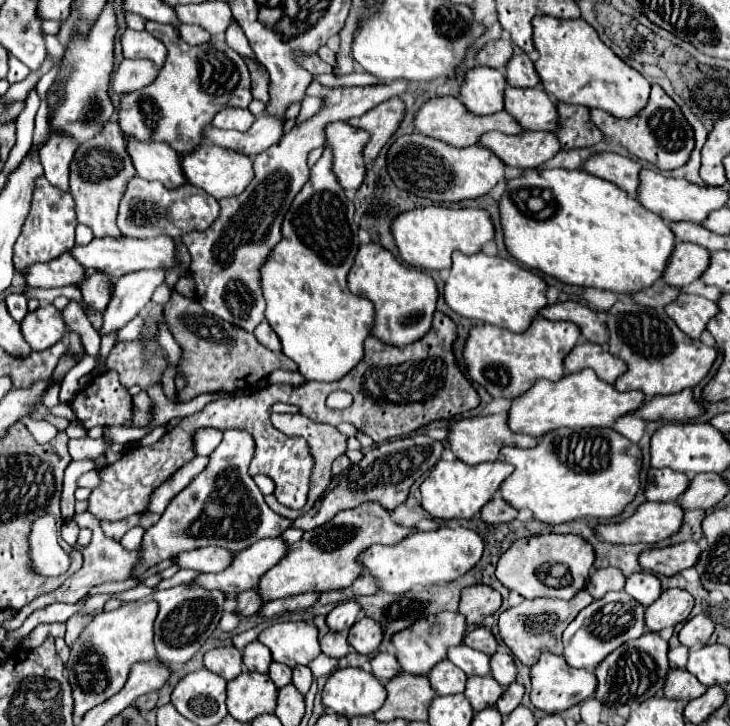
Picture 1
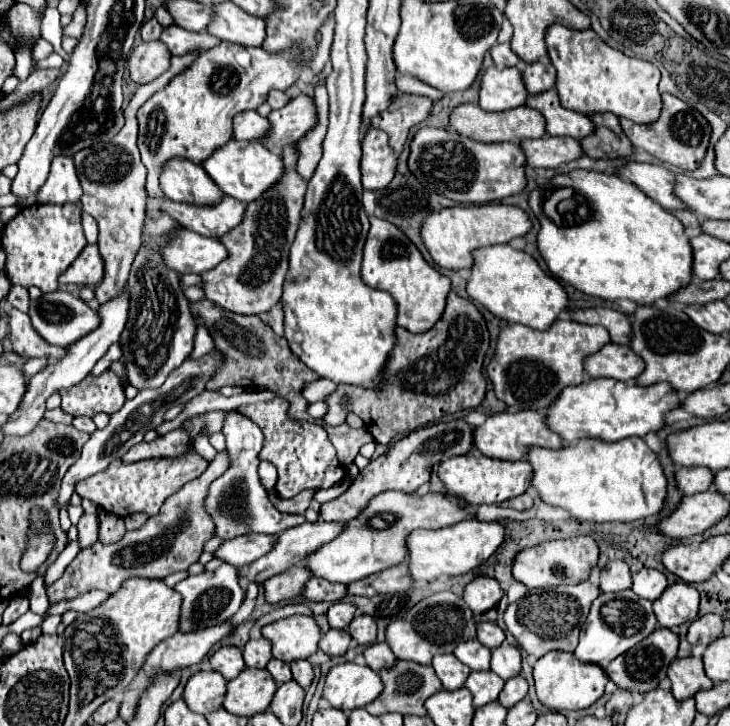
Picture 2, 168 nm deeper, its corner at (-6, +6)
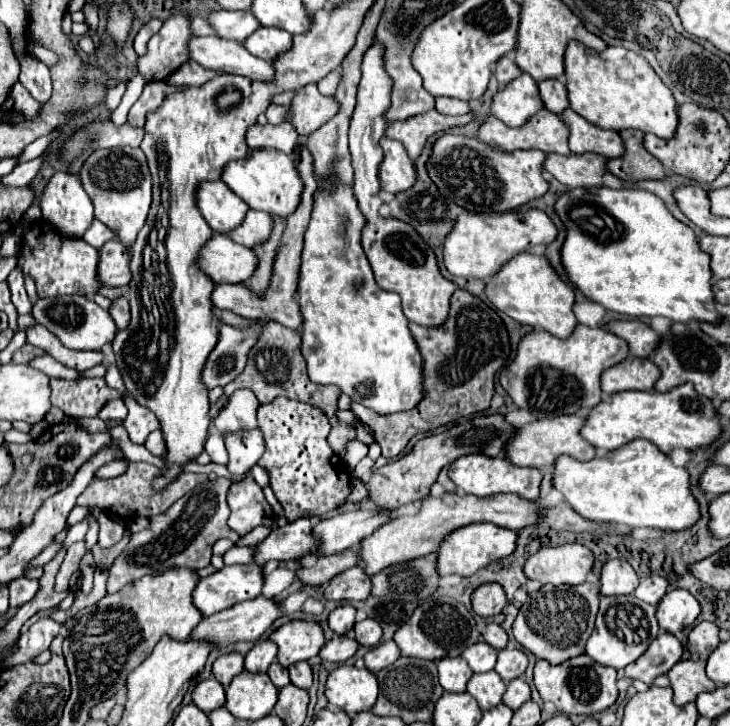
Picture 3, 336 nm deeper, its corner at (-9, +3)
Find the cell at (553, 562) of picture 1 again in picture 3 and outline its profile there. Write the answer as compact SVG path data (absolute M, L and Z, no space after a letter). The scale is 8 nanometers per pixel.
M562 544L556 548L540 548L524 564L524 574L542 584L582 584L592 570L594 554L582 544Z

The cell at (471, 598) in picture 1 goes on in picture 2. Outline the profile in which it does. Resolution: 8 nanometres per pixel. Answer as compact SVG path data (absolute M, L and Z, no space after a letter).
M475 577L467 587L465 587L465 601L471 607L475 615L481 615L489 609L493 609L503 597L503 589L499 583L491 577Z

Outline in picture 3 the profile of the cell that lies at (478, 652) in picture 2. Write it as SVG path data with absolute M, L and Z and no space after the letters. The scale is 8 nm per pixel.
M476 642L472 646L468 646L464 652L462 652L462 658L468 662L468 666L474 670L474 672L488 672L494 668L496 664L496 650L492 646L488 646L486 642Z

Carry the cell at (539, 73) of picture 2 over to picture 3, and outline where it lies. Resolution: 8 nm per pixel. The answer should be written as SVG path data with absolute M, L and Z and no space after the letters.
M558 78L552 80L542 80L538 84L540 90L540 98L544 102L544 108L548 108L554 114L560 114L566 106L568 106L568 94L566 94L566 86L564 82L560 82Z

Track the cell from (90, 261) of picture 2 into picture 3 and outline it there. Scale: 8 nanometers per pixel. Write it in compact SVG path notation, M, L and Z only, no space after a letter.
M118 240L106 242L100 248L98 282L102 282L102 286L126 286L132 278L128 262L128 250Z

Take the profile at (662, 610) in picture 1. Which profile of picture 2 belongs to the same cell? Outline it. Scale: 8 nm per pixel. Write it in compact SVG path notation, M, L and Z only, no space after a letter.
M683 581L667 587L667 591L663 591L663 595L657 601L653 601L653 611L659 625L669 629L693 621L697 617L697 607L699 607L697 589Z

